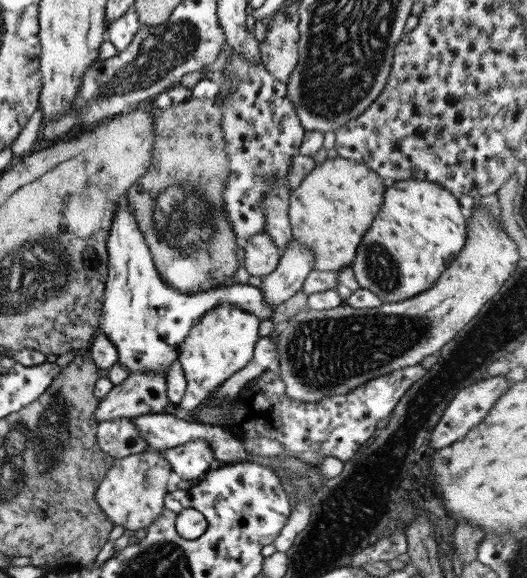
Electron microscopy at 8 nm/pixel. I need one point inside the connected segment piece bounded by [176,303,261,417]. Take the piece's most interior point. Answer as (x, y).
(221, 342)

